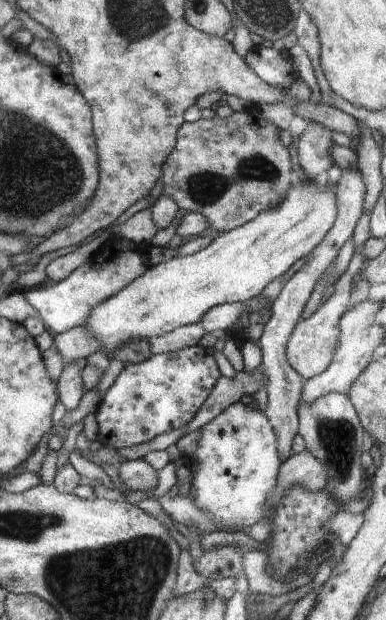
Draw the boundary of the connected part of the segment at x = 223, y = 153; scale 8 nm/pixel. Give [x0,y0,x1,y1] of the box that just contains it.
[161,106,293,235]

